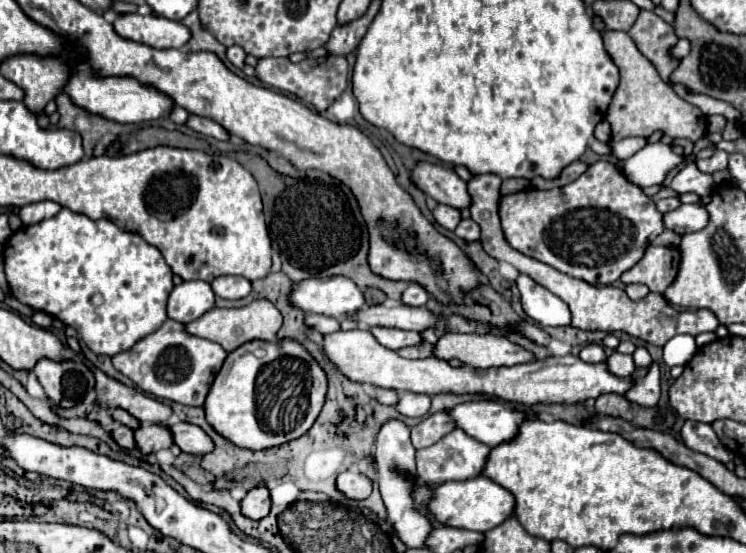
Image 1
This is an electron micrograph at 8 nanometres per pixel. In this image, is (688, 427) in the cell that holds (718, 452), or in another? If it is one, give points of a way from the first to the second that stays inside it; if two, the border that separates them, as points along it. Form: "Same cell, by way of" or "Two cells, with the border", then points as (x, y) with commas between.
Same cell, by way of (696, 441)

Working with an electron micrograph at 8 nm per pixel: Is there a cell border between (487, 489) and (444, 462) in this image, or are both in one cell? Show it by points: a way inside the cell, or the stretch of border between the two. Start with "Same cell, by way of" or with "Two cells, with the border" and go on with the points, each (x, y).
Two cells, with the border (418, 477), (421, 477), (421, 480), (432, 491), (435, 491), (443, 482), (462, 482), (482, 475)

